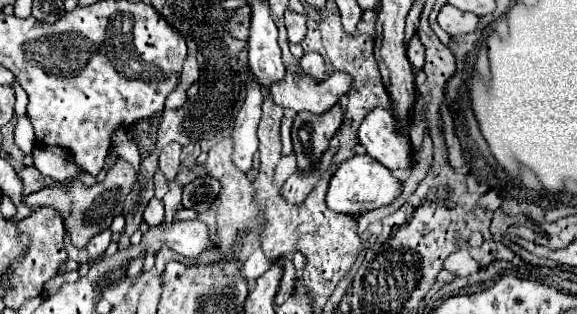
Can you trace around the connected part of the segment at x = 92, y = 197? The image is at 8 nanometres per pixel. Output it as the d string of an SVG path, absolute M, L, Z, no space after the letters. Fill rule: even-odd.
M120 159L110 167L110 171L106 173L106 181L102 181L102 183L96 183L92 187L88 187L80 181L74 181L72 185L52 185L52 187L44 187L36 193L30 193L24 201L28 201L28 205L36 205L36 207L46 205L46 207L58 209L58 213L64 217L64 225L70 233L74 247L82 249L96 233L108 229L112 219L122 213L124 201L126 201L128 193L134 189L134 185L136 185L134 167L128 161Z

